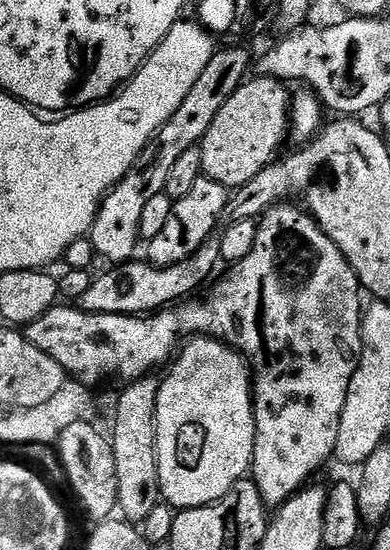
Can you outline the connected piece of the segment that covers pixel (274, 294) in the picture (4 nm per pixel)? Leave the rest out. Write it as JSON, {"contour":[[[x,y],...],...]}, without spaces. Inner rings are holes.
{"contour":[[[293,203],[275,204],[261,217],[255,234],[255,245],[251,253],[242,261],[235,263],[230,273],[207,294],[203,300],[190,298],[177,306],[165,307],[153,314],[122,316],[116,313],[88,313],[79,308],[61,308],[55,306],[46,313],[41,314],[31,324],[25,325],[24,335],[36,350],[44,350],[48,358],[60,362],[60,366],[66,372],[71,381],[77,381],[83,386],[98,384],[101,380],[143,380],[145,376],[157,373],[161,364],[169,365],[180,342],[196,336],[213,336],[216,340],[222,340],[225,344],[241,352],[246,357],[247,365],[252,373],[252,391],[254,393],[254,462],[252,465],[252,479],[254,485],[260,490],[260,498],[266,503],[267,509],[276,510],[288,498],[292,498],[297,492],[311,483],[314,472],[318,472],[329,460],[332,460],[336,450],[336,438],[340,434],[340,414],[344,410],[344,402],[348,398],[348,386],[352,382],[354,372],[358,369],[358,358],[362,354],[362,317],[364,315],[364,303],[362,304],[363,289],[360,287],[352,266],[348,266],[348,258],[340,254],[336,242],[324,234],[322,227],[317,224],[309,212],[301,207],[293,208]]]}

